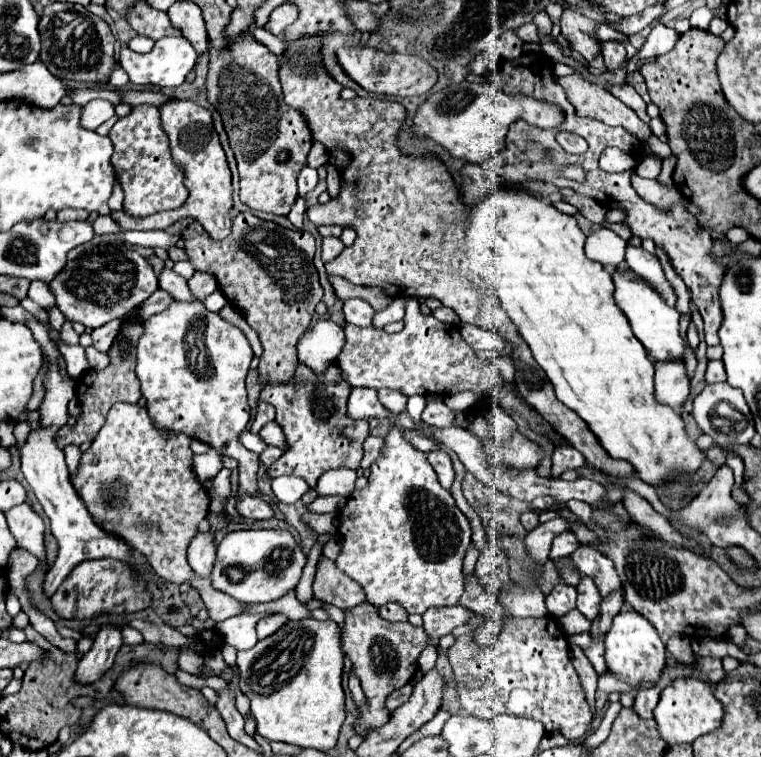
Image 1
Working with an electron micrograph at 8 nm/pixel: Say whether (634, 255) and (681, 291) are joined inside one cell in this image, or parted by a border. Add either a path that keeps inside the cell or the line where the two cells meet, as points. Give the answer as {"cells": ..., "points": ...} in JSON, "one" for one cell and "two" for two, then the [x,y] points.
{"cells":"two","points":[[655,254],[661,263],[664,275],[677,295],[675,307]]}

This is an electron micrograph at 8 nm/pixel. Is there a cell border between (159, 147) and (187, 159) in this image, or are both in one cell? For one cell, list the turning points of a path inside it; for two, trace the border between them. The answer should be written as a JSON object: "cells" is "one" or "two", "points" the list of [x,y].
{"cells":"two","points":[[166,210],[183,206],[188,198],[188,188],[184,183],[183,169],[173,160],[169,136],[167,136],[162,125],[160,108]]}

